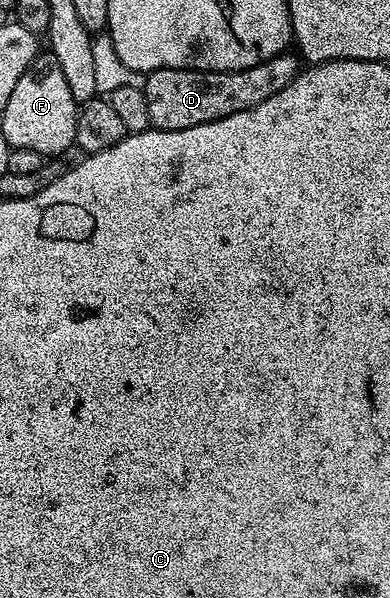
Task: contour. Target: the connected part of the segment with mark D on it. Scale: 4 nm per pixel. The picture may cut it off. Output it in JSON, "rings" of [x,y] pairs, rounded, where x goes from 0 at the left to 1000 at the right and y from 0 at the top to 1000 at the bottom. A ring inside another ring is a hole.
{"rings":[[[738,85],[679,105],[659,105],[659,112],[595,122],[528,122],[513,115],[405,115],[374,124],[377,137],[364,151],[382,179],[387,209],[423,219],[464,219],[515,206],[577,199],[587,192],[608,192],[608,186],[638,186],[638,179],[679,172],[679,166],[705,162],[710,152],[741,145],[746,134],[769,119],[769,97]]]}

